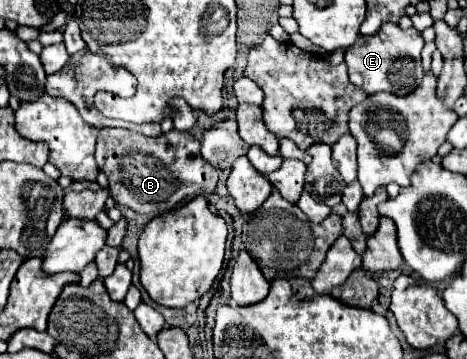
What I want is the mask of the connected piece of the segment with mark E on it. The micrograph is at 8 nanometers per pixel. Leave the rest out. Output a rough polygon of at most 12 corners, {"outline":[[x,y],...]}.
{"outline":[[383,24],[347,48],[367,94],[405,96],[423,78],[423,38]]}

